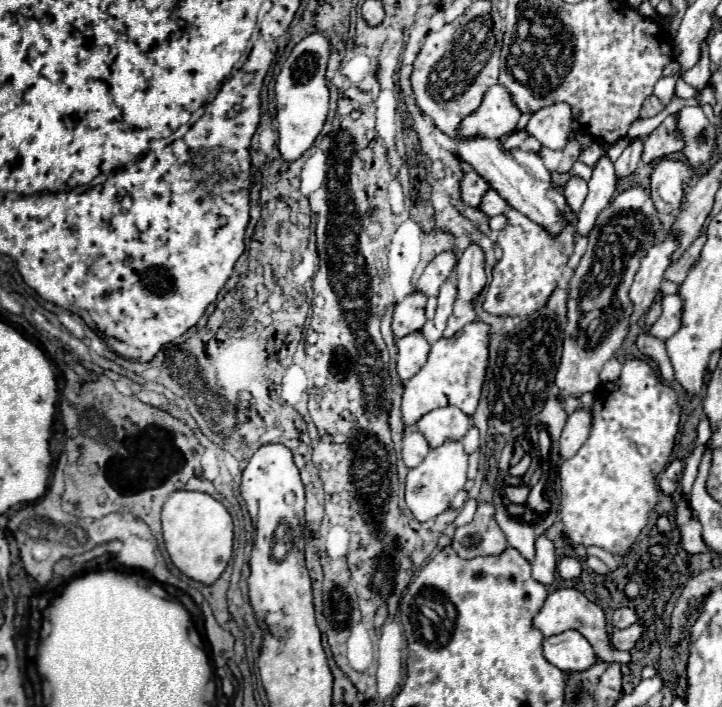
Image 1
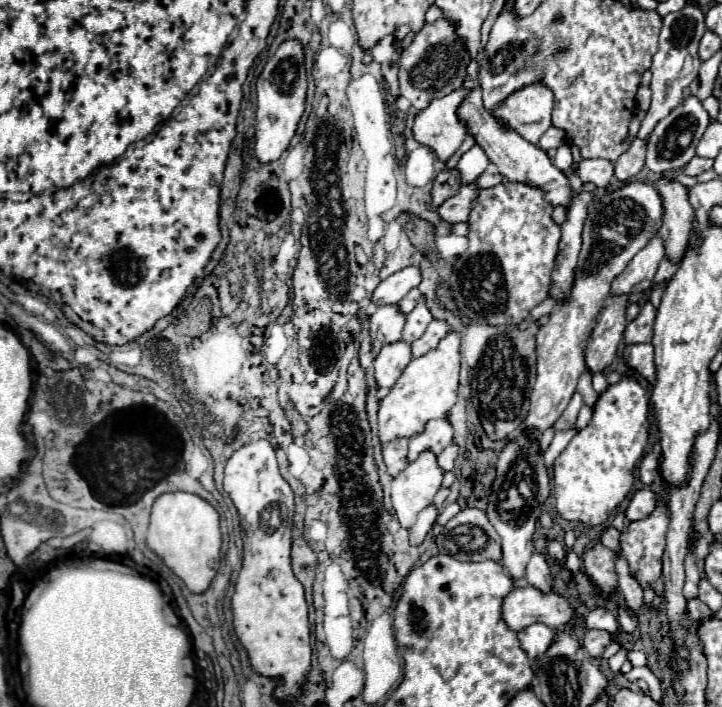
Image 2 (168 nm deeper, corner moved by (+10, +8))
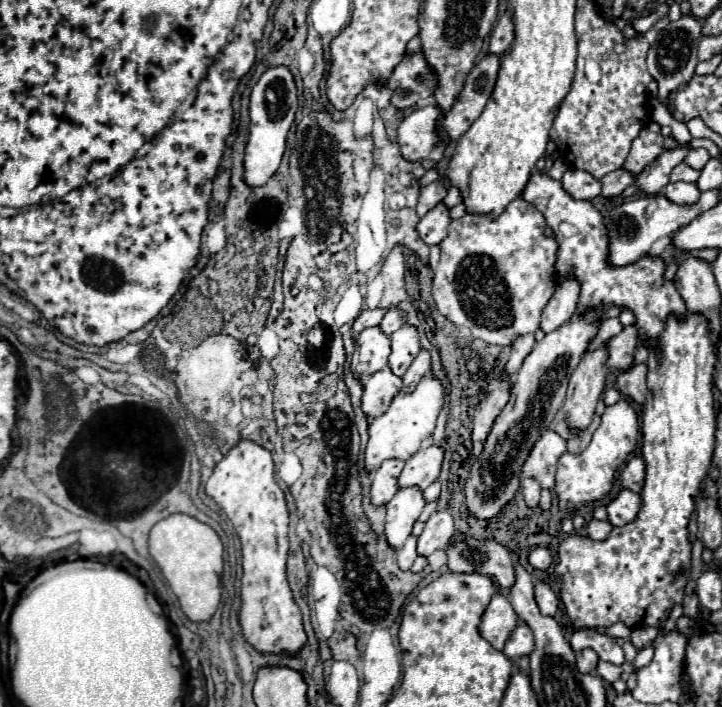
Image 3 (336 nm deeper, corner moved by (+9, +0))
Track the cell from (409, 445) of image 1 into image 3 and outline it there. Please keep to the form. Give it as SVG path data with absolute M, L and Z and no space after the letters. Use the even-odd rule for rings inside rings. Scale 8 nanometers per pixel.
M385 460L381 468L373 472L373 482L371 482L371 504L373 506L387 504L395 496L397 492L395 480L399 478L403 464L405 464L403 460Z

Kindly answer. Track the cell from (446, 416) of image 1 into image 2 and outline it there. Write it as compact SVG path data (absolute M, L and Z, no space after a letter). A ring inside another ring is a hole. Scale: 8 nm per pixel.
M438 418L438 420L428 420L426 428L422 434L416 434L414 438L410 438L410 452L408 452L408 460L416 460L418 454L426 448L430 448L434 454L440 454L454 438L454 430L452 424L448 422L448 418Z

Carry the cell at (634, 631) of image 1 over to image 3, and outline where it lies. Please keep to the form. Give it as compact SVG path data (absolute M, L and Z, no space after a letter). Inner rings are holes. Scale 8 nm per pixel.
M587 648L587 650L583 650L583 652L577 652L577 668L579 668L579 672L581 672L581 674L589 674L591 670L595 670L597 660L599 660L599 656L597 656L597 652L591 650L591 648Z

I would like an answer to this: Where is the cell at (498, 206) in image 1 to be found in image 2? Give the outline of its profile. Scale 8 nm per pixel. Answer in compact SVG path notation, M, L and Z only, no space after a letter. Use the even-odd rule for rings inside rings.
M470 182L470 184L464 184L458 192L458 196L452 196L450 200L446 200L442 206L438 206L438 214L450 222L450 224L458 224L458 222L466 222L468 216L470 216L470 210L472 210L472 204L474 200L478 198L478 184L476 182Z

